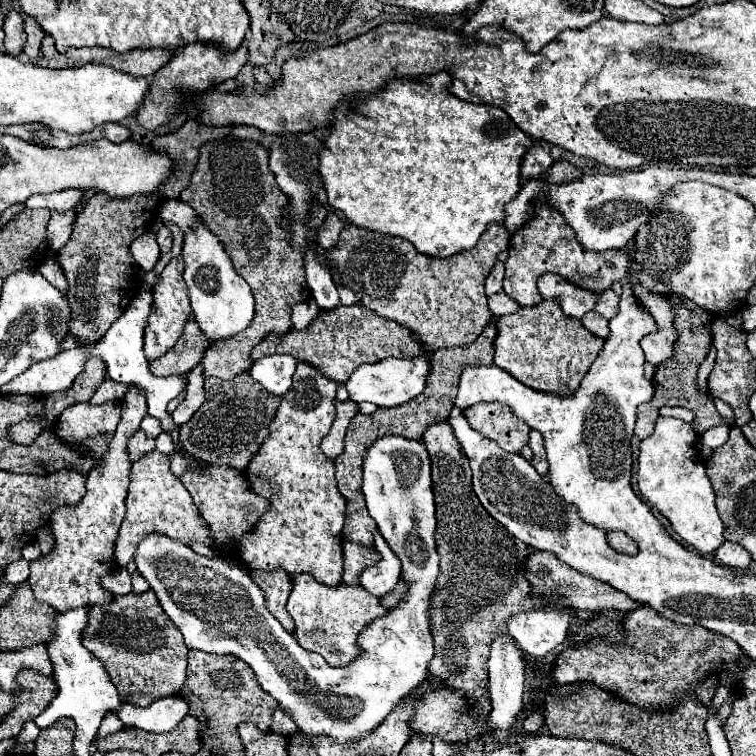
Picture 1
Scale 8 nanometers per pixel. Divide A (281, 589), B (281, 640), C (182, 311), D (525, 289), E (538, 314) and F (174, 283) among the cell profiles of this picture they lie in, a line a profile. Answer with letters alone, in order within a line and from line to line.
A
B
C F
D
E

